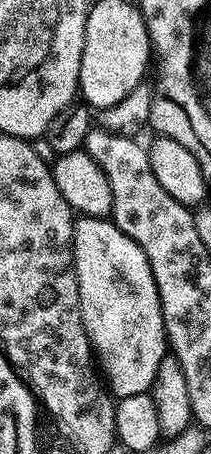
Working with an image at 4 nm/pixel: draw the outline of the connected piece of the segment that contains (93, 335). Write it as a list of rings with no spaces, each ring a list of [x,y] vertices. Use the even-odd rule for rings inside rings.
[[[79,217],[74,223],[74,271],[78,277],[82,323],[105,385],[115,399],[147,393],[154,385],[160,360],[168,353],[168,339],[162,301],[142,246],[120,232],[110,218]]]

